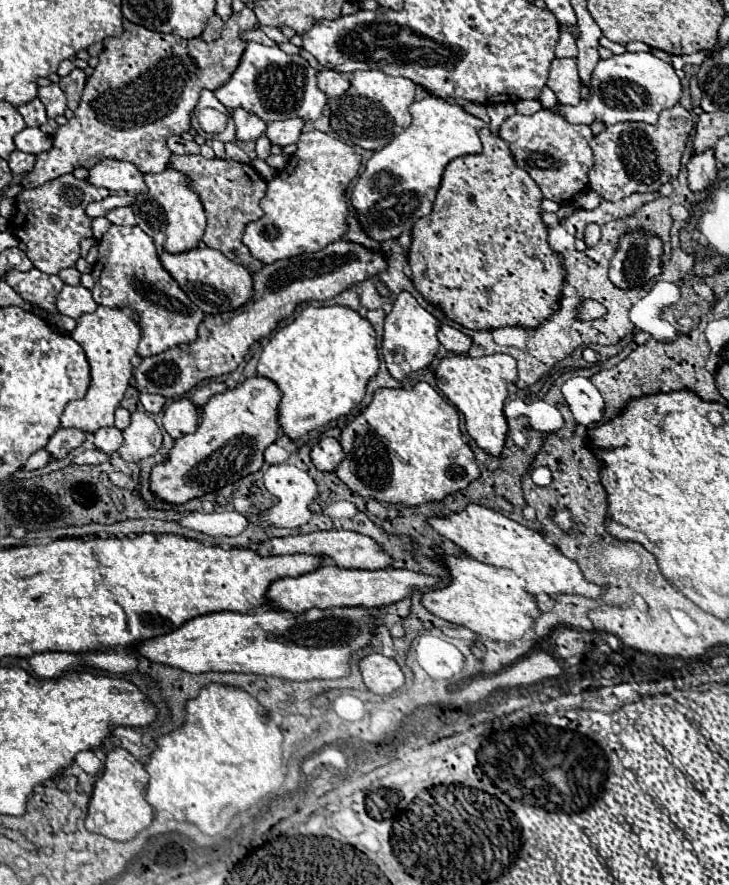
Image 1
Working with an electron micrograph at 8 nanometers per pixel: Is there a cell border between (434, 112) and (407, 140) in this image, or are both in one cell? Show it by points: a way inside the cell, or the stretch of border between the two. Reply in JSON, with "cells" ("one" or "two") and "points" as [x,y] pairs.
{"cells":"one","points":[[430,136]]}

